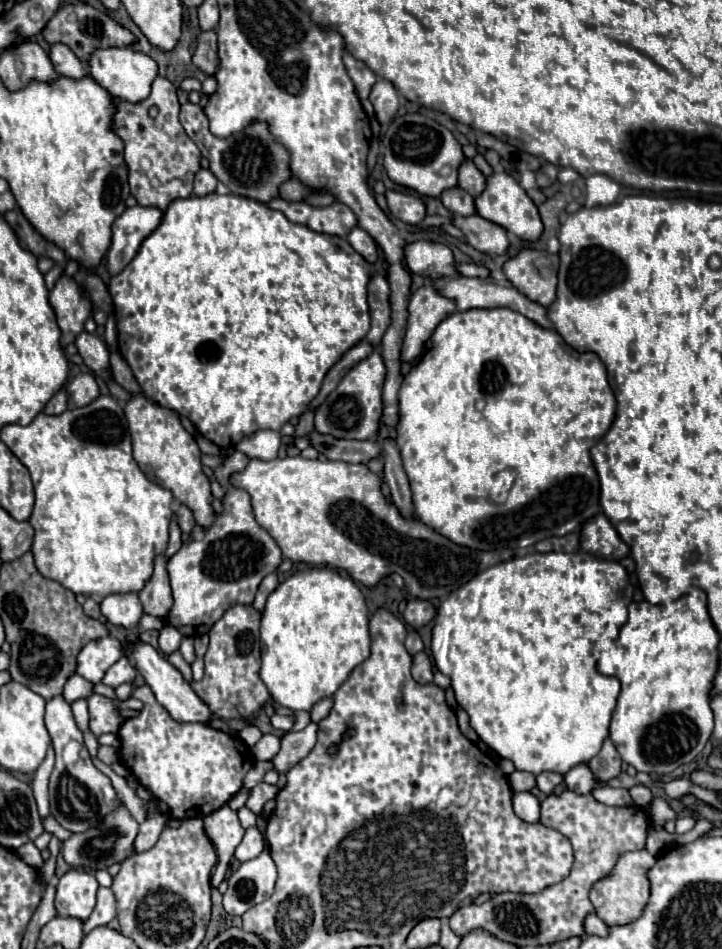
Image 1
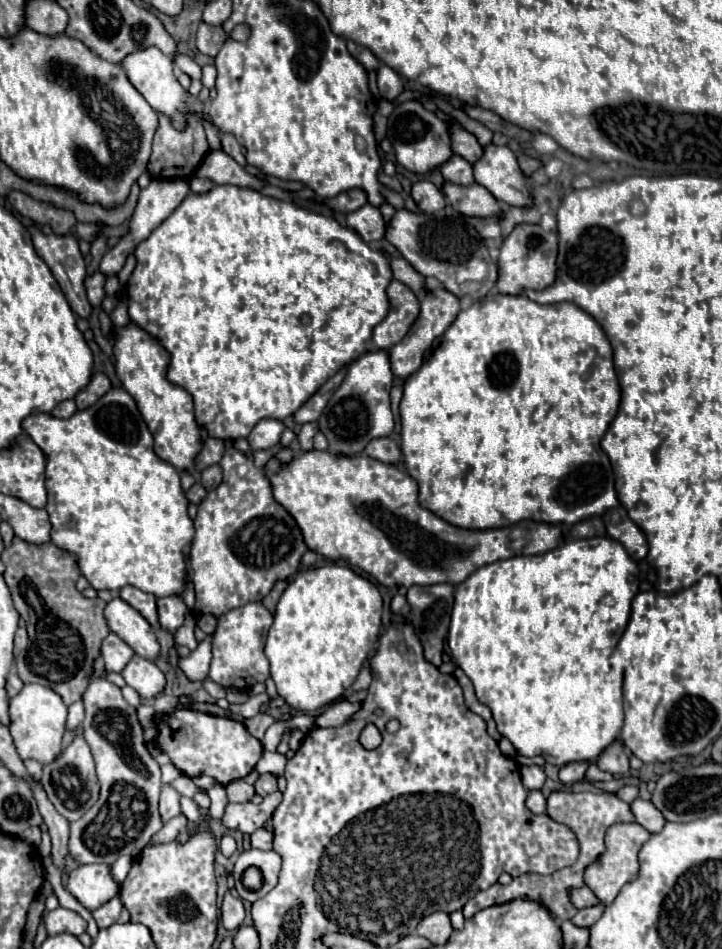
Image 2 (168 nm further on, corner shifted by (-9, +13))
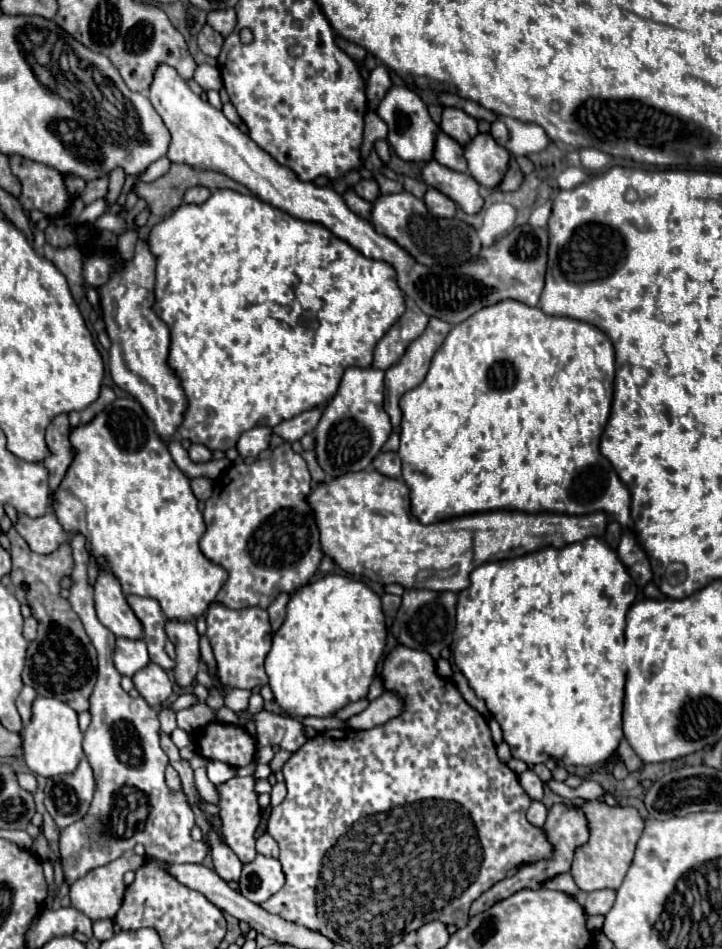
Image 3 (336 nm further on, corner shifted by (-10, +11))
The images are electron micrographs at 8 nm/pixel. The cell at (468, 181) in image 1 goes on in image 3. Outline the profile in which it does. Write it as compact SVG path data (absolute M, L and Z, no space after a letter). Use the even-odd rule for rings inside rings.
M444 107L440 127L448 137L458 141L462 147L468 145L472 137L478 135L478 121L466 115L462 109L454 109L454 107Z

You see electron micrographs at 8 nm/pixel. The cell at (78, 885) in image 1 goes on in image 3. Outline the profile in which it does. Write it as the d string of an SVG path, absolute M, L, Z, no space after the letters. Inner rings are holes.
M126 853L124 857L102 865L100 869L92 869L88 871L84 877L80 877L78 881L74 881L70 885L70 899L72 899L72 907L76 907L78 911L82 911L86 917L90 917L92 921L96 919L114 919L116 911L122 905L122 897L124 897L124 873L126 871L136 871L140 865L144 865L146 855L138 855L138 853Z

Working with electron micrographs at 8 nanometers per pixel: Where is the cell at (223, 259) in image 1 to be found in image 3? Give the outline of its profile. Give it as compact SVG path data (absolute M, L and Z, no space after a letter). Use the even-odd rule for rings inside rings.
M218 189L210 195L208 201L200 205L182 203L176 211L172 211L162 223L154 225L148 235L148 247L156 257L156 285L154 285L154 313L168 325L170 329L170 357L168 365L176 371L182 381L182 387L188 397L188 411L184 415L184 423L178 429L178 435L190 439L192 443L200 443L212 451L222 449L228 451L240 439L240 433L256 427L268 425L276 427L280 421L292 419L294 415L308 411L316 405L328 403L338 383L348 367L370 367L376 343L382 335L392 327L392 323L404 313L404 293L396 283L396 271L386 261L376 261L364 257L358 249L354 249L344 239L332 235L320 223L300 221L286 211L272 207L270 203L260 201L254 195L242 195L232 189Z

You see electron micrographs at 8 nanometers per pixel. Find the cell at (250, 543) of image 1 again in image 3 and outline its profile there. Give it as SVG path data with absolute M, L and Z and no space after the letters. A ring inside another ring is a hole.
M282 443L274 449L270 459L260 459L254 463L234 463L220 479L216 479L214 495L206 501L204 521L206 533L200 539L202 553L216 565L228 571L228 579L216 595L216 603L228 609L244 609L244 607L268 607L278 593L294 593L298 587L306 585L318 563L322 559L322 549L318 543L318 529L314 523L314 515L310 505L306 503L306 495L310 493L312 479L302 455L294 453L290 443Z

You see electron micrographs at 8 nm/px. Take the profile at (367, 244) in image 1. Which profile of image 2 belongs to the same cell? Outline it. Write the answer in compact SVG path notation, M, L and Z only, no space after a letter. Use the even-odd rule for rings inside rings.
M363 205L353 213L345 215L345 223L349 229L353 229L355 233L361 235L361 239L365 243L377 243L383 239L383 227L385 227L385 219L379 213L377 207L373 205Z

